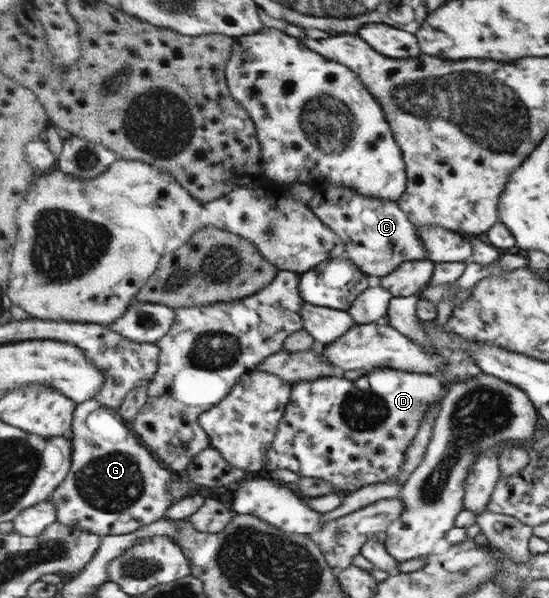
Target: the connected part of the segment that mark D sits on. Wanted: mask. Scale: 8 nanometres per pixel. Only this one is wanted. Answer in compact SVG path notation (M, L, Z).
M374 369L355 380L339 376L321 376L315 380L302 380L292 385L292 399L286 416L278 428L274 444L267 451L265 471L286 468L300 476L311 476L330 482L339 496L353 494L371 484L399 483L405 454L419 434L421 422L429 408L444 398L446 391L439 378L431 373Z

